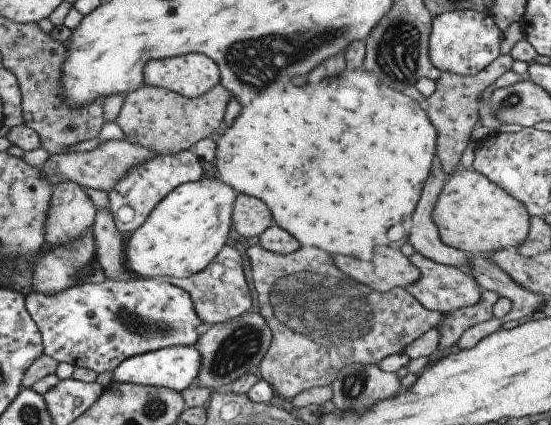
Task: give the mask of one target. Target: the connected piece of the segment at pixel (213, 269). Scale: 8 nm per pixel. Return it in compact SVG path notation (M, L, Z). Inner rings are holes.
M223 245L214 259L201 272L187 278L169 278L171 284L182 288L190 296L196 315L205 324L215 324L227 319L233 319L249 311L253 302L249 295L249 288L243 277L241 256L235 248Z

